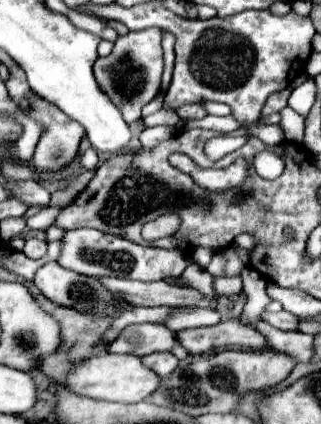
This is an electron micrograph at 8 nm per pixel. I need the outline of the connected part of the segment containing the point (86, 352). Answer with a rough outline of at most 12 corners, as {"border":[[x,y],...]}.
{"border":[[32,291],[60,325],[60,345],[38,369],[66,383],[70,363],[104,351],[96,347],[112,319],[60,307]]}

